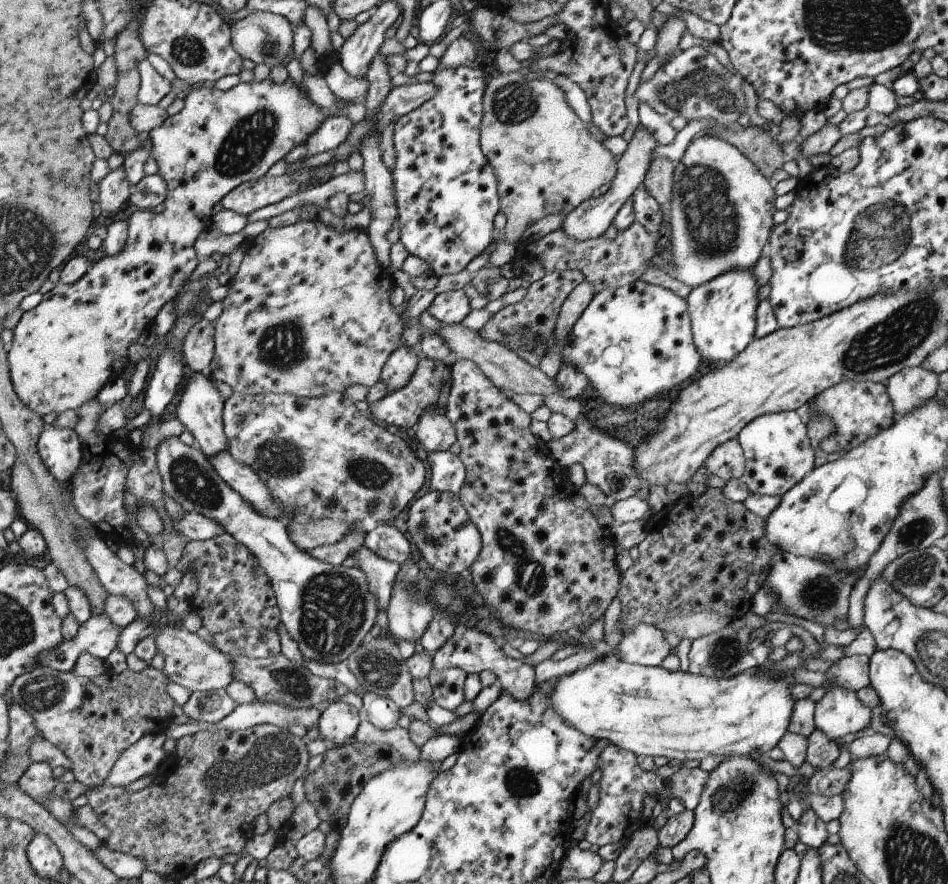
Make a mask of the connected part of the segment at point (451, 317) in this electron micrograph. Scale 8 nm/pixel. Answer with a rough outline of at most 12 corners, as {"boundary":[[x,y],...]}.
{"boundary":[[444,291],[427,310],[443,324],[471,312],[469,293]]}

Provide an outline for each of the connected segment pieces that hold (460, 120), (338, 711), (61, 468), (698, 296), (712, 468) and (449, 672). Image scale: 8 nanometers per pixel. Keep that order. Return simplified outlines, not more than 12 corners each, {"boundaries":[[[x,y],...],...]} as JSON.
{"boundaries":[[[439,62],[395,123],[399,240],[437,277],[494,238],[488,79]],[[334,701],[321,712],[320,738],[340,747],[356,734],[354,705]],[[47,425],[37,449],[50,474],[70,482],[84,460],[74,429]],[[732,269],[685,298],[706,367],[755,339],[759,288]],[[738,439],[713,450],[703,465],[729,481],[745,471]],[[432,667],[433,700],[454,712],[465,701],[467,672]]]}

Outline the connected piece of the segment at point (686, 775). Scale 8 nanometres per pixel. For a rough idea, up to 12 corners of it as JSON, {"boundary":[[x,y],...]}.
{"boundary":[[696,767],[676,772],[671,798],[686,810],[700,802],[709,772]]}

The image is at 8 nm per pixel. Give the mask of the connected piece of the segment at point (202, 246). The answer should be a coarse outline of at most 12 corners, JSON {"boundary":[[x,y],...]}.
{"boundary":[[209,226],[196,239],[196,254],[229,255],[246,236]]}

